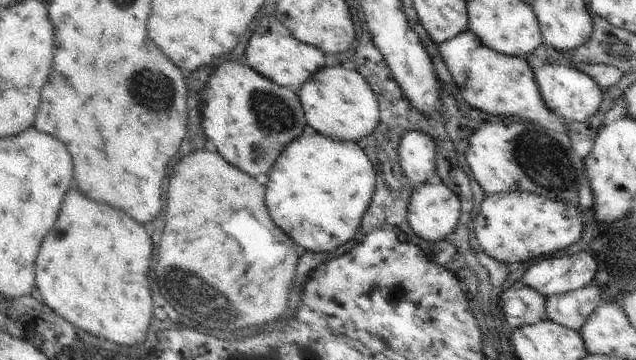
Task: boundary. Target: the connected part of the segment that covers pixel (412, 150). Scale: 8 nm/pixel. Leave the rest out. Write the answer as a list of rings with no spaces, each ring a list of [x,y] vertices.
[[[409,130],[398,148],[399,166],[414,187],[435,179],[437,146],[432,138],[421,130]]]

